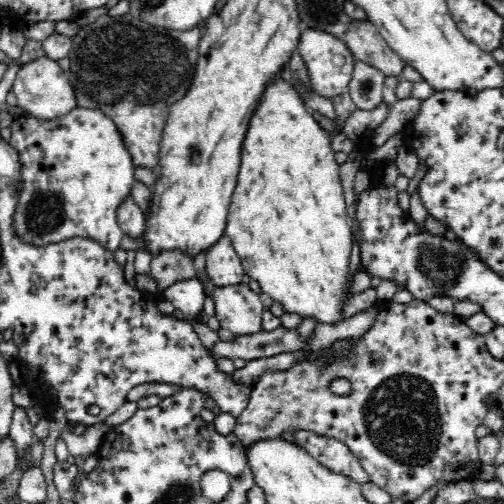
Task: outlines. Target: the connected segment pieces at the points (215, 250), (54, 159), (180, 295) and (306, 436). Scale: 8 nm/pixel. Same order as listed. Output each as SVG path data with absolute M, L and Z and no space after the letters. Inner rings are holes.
M226 235L207 250L205 266L207 276L215 287L232 286L241 283L244 278L242 261Z
M76 107L54 120L22 114L13 118L10 128L12 135L9 143L19 157L17 204L11 218L15 236L36 248L80 237L93 240L106 250L118 250L123 230L119 227L116 209L131 194L136 166L123 145L114 121L100 110Z
M196 276L172 284L164 290L162 297L185 314L198 314L204 308L206 295L204 285Z
M306 430L293 432L289 437L304 447L310 456L334 472L346 475L358 484L370 481L358 459L343 442L335 438L317 436Z

